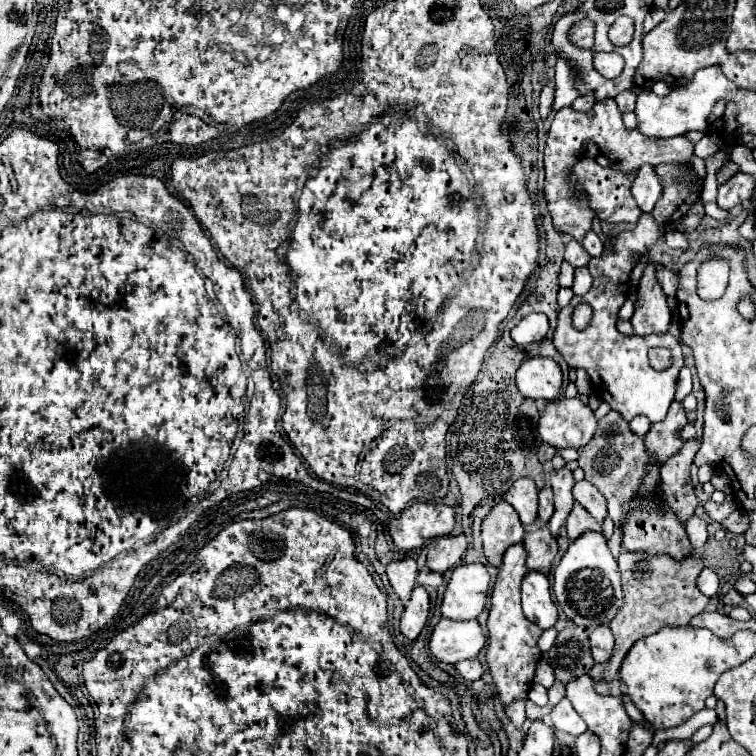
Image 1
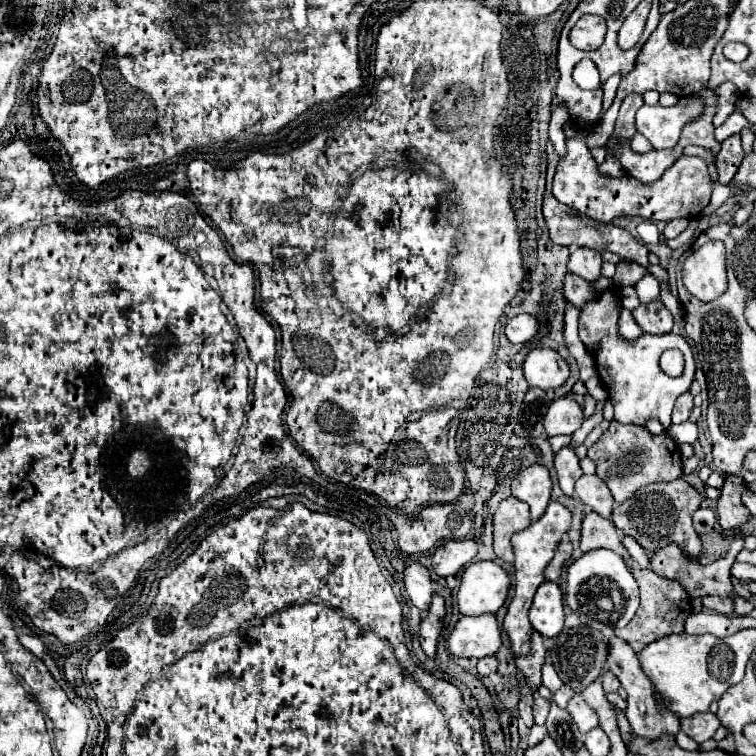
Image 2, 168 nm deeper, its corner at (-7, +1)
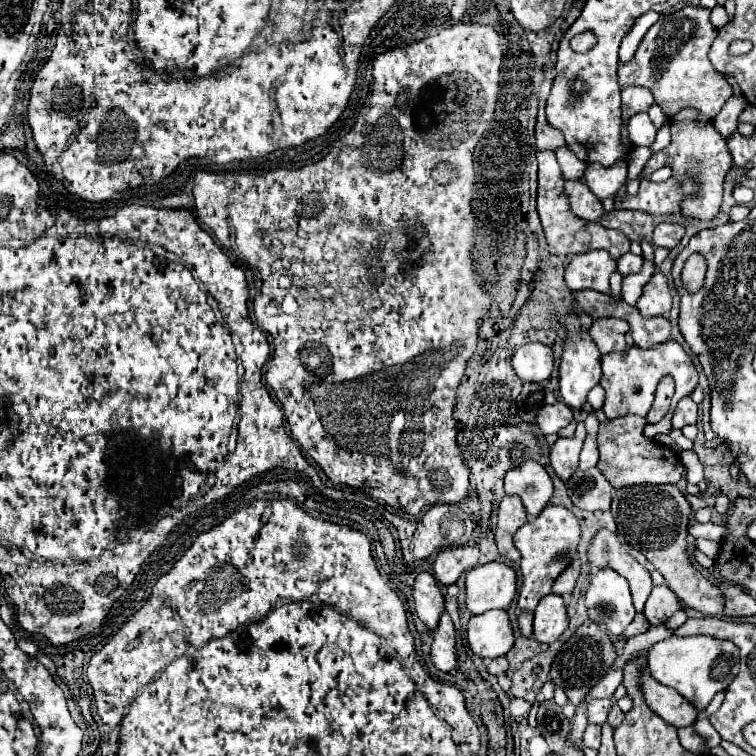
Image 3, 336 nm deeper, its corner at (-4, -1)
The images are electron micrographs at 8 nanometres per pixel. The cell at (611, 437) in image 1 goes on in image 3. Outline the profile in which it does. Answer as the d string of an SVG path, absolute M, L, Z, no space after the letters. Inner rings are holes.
M626 415L600 425L600 431L598 431L600 461L596 467L610 481L614 489L632 487L640 483L652 483L652 485L678 483L684 475L684 465L680 461L680 455L668 445L660 447L652 439L644 437L642 433L644 425L646 425L646 419L636 415Z

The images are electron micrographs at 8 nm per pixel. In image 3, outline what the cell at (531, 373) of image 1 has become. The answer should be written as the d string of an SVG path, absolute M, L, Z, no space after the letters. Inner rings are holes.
M526 343L514 353L512 367L522 381L542 383L550 379L554 369L552 349L542 343Z

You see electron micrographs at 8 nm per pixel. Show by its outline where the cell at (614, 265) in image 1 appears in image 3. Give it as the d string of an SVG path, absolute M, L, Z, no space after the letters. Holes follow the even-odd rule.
M664 341L658 343L656 347L650 349L640 349L636 345L632 345L628 351L622 353L610 353L610 357L602 357L602 381L600 385L606 391L606 401L602 411L606 413L608 419L616 419L622 415L640 415L646 417L652 403L654 403L654 395L656 395L656 385L660 381L662 375L670 373L676 381L676 391L672 397L672 405L670 411L658 421L658 423L648 423L644 429L646 437L654 437L658 433L670 433L670 419L672 419L672 411L678 405L678 401L686 395L690 395L698 383L698 373L696 367L692 363L692 359L686 355L686 351L676 343L676 341Z

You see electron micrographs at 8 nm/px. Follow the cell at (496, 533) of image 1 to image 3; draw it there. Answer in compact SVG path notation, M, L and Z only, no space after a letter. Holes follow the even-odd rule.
M514 495L514 497L504 497L500 501L498 507L498 527L496 527L496 547L498 553L502 557L506 557L508 561L518 563L520 561L520 553L516 551L514 543L512 543L512 535L528 521L526 511L522 507L522 501Z

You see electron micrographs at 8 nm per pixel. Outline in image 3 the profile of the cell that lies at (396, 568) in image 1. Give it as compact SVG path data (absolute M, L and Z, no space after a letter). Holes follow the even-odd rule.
M424 571L418 573L414 579L412 595L414 595L416 615L420 617L420 621L426 627L436 629L436 623L438 623L440 615L444 613L444 597L436 585L436 579Z

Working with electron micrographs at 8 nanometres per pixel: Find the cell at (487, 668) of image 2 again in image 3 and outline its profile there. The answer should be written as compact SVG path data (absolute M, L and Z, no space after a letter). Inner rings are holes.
M496 657L496 659L492 659L492 661L486 663L486 669L488 669L488 673L492 673L492 675L502 675L502 673L506 673L506 669L508 669L508 661L506 661L504 657Z

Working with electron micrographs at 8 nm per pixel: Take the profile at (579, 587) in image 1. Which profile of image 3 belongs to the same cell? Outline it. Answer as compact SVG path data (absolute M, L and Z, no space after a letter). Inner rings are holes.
M610 567L590 573L584 601L588 607L588 619L616 637L624 633L636 615L626 579Z

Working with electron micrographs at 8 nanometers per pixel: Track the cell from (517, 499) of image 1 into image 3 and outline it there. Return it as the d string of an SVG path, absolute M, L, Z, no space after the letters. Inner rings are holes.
M526 461L504 477L506 495L518 495L530 517L538 517L552 497L552 479L536 461Z

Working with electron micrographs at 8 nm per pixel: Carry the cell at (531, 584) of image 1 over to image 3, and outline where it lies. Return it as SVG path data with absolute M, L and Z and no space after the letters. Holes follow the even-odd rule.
M550 593L540 599L534 611L534 639L538 643L554 643L568 627L568 615L564 599Z

